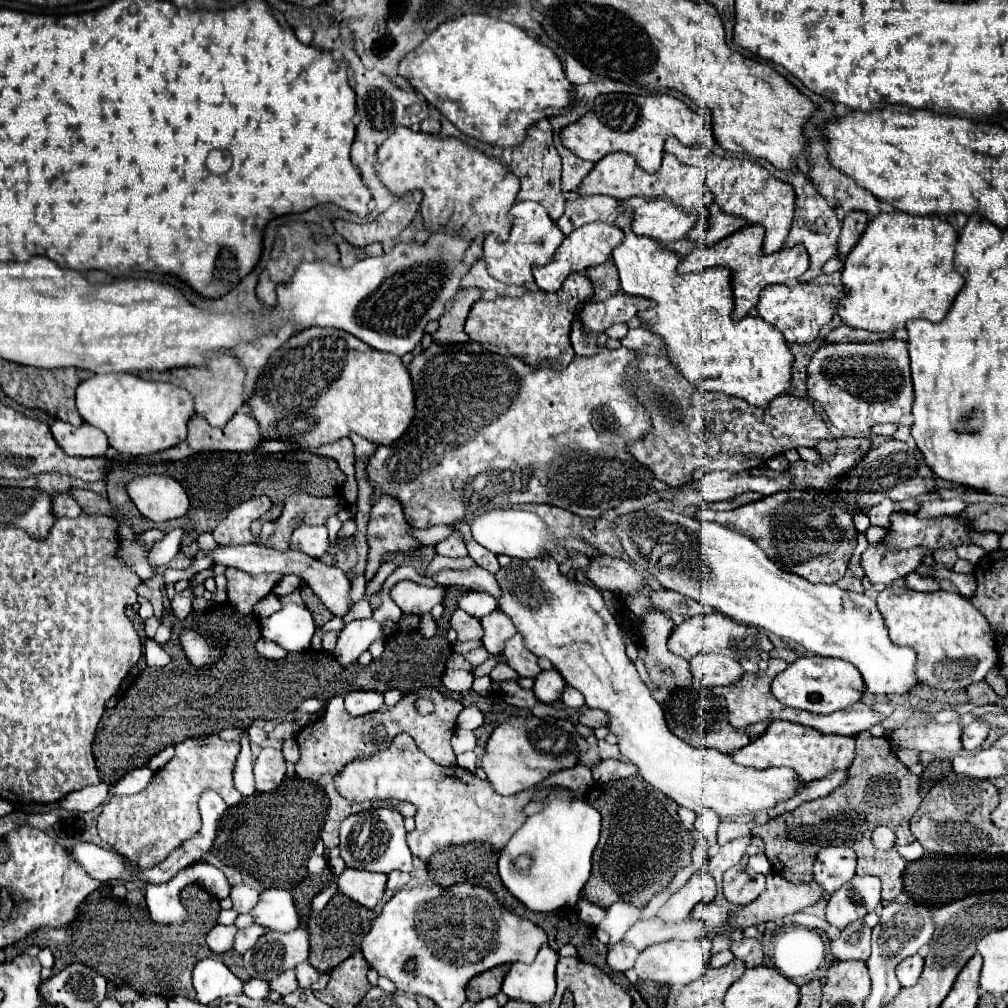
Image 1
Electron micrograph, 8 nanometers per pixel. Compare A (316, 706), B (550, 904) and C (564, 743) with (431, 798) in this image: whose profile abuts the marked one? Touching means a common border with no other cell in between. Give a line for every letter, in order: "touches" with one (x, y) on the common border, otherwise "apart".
A: apart
B: touches (512, 835)
C: touches (503, 794)

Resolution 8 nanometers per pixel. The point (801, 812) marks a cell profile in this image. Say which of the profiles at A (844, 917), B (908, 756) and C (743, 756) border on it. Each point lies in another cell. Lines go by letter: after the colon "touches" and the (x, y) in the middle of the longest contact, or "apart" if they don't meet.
A: touches (874, 876)
B: touches (901, 762)
C: touches (855, 752)

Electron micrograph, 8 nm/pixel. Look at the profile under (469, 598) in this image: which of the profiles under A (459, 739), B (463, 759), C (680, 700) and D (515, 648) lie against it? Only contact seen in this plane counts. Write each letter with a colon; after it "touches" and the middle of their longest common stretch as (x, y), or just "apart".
A: apart
B: apart
C: apart
D: apart

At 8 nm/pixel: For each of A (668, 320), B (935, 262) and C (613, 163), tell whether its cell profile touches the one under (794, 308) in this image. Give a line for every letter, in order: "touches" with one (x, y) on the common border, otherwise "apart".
A: touches (770, 324)
B: touches (847, 291)
C: apart

